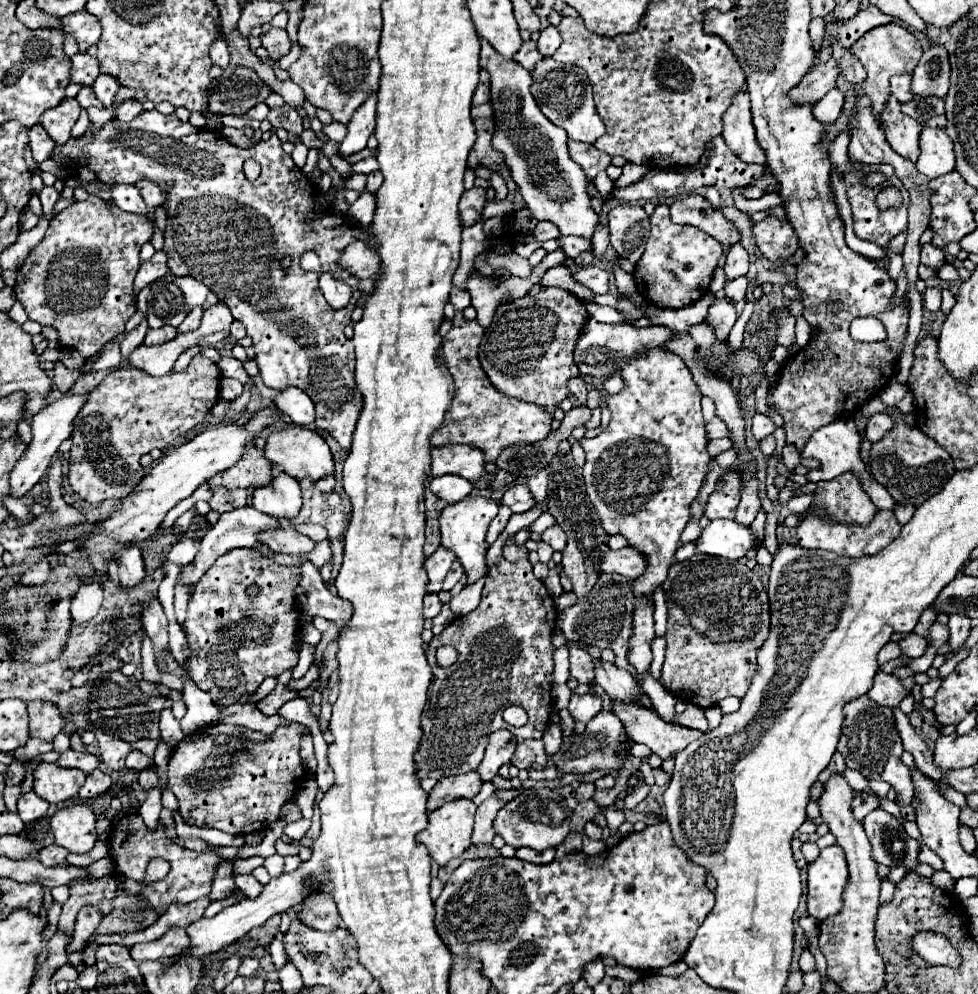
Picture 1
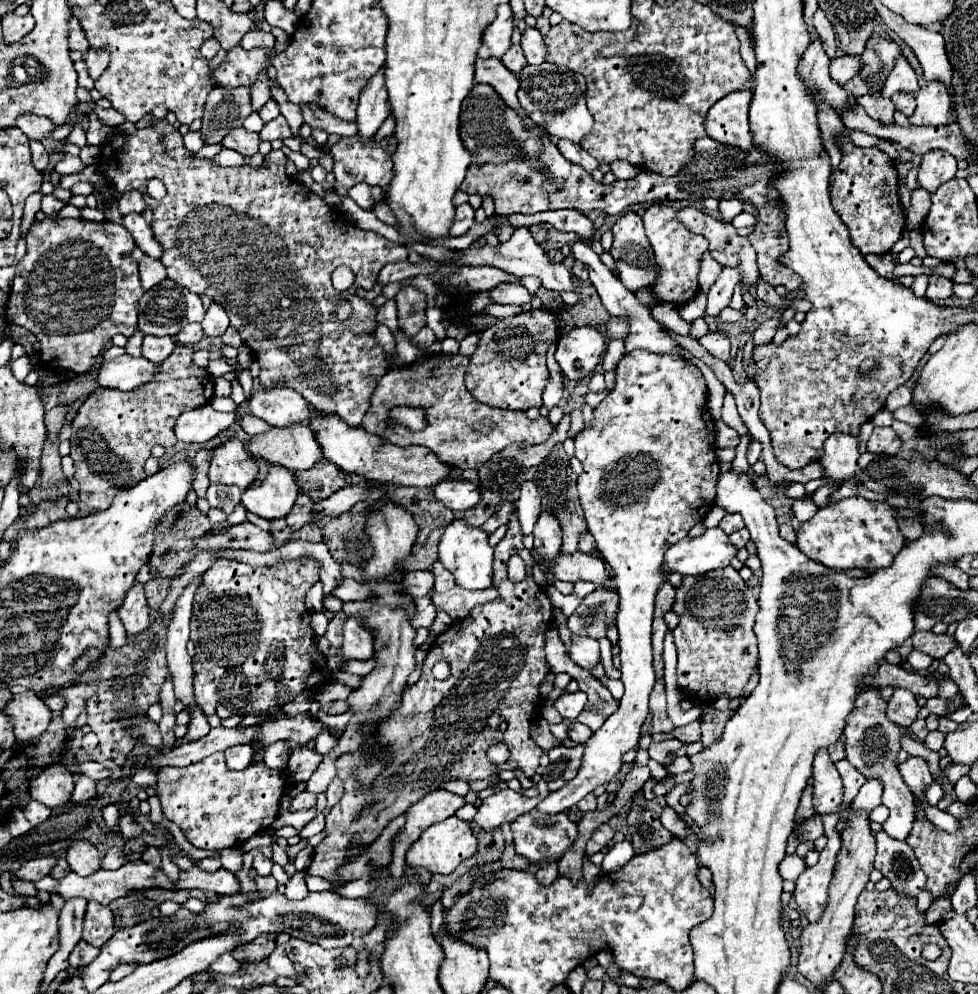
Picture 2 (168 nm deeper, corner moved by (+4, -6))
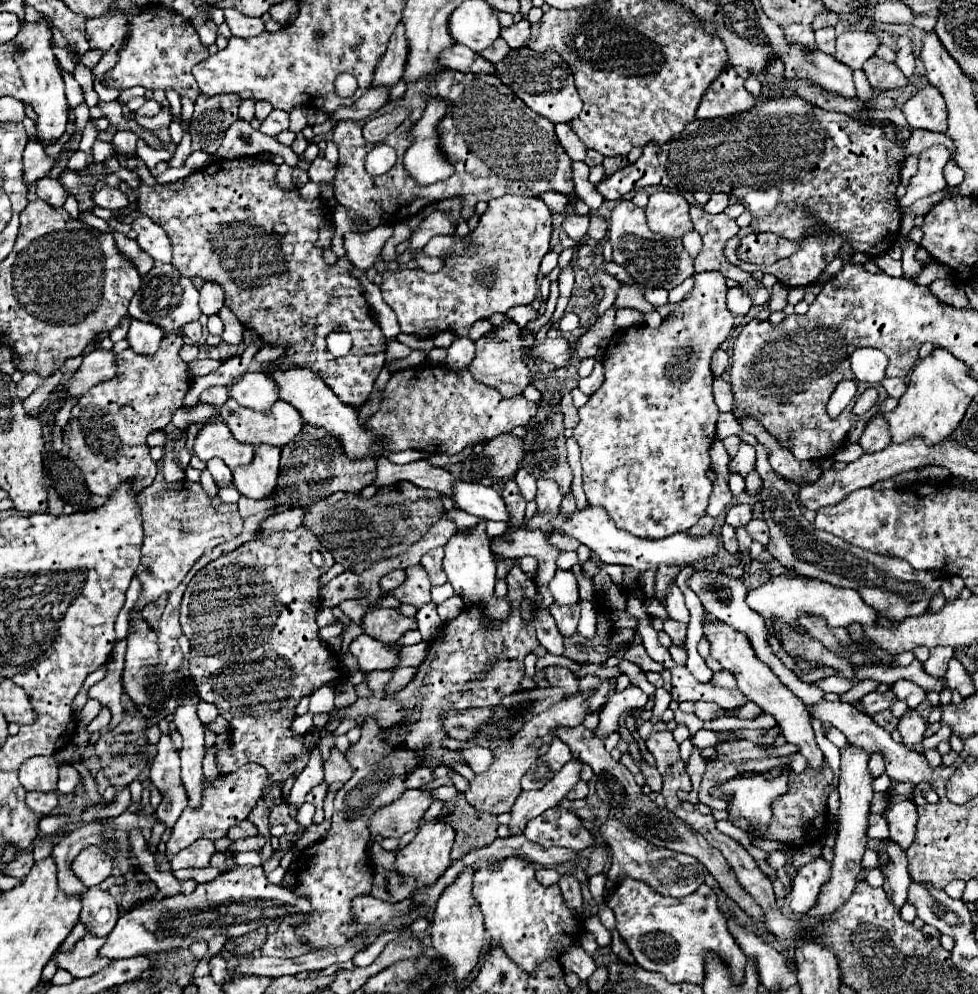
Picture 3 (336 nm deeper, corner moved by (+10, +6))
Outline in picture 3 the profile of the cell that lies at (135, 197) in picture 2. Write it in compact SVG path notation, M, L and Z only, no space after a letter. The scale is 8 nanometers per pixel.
M103 186L99 192L93 192L93 202L109 210L121 210L129 204L127 196L119 188L109 188L109 186Z

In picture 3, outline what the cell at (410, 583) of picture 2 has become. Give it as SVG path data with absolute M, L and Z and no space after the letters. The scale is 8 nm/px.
M393 570L393 572L389 572L389 574L385 574L383 578L381 578L381 582L379 582L379 586L381 586L381 590L385 592L385 590L395 590L399 584L403 584L405 582L405 570Z

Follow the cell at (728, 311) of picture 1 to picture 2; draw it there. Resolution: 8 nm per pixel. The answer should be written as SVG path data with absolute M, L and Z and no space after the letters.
M715 330L715 332L709 332L705 334L705 338L701 340L701 346L715 358L727 362L729 360L729 338L725 332L721 330Z

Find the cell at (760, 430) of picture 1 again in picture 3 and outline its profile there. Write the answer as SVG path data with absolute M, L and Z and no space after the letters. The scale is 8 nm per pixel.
M741 442L737 456L731 458L729 462L729 470L739 472L741 476L747 476L753 468L755 468L755 450L747 442Z

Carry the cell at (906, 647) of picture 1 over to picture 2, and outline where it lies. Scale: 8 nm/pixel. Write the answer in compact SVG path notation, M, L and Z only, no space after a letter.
M913 650L913 652L907 656L907 662L911 664L911 668L913 668L913 670L923 670L923 668L929 668L929 666L931 666L933 658L931 658L931 656L927 656L927 654L923 654L923 652Z

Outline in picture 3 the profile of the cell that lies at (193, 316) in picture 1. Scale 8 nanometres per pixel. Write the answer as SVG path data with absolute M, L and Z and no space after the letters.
M189 322L189 324L185 324L185 326L181 328L181 332L185 334L185 338L187 338L189 342L199 344L199 340L201 340L201 324L199 324L199 322Z

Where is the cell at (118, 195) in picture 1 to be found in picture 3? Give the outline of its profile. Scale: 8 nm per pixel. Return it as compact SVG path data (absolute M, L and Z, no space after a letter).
M139 216L133 220L131 228L137 232L137 244L157 262L171 262L171 242L161 226L151 218Z

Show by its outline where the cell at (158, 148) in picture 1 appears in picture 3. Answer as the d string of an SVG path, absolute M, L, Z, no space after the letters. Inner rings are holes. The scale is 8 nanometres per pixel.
M251 156L235 160L213 160L203 170L155 186L139 184L139 208L155 224L159 224L173 246L171 264L187 278L199 276L209 282L217 282L225 290L225 306L239 318L239 322L255 330L269 346L283 346L283 354L275 360L277 364L291 368L301 366L313 370L335 394L337 398L353 408L361 408L373 390L375 378L383 368L385 356L385 336L373 318L371 306L365 298L365 288L359 282L351 282L351 260L347 256L339 258L335 266L323 260L325 248L317 248L321 222L331 220L329 208L321 198L305 200L299 188L281 188L277 184L277 164L271 160L257 160ZM281 222L287 226L287 234L277 234L273 226ZM335 330L347 330L353 340L353 348L347 356L335 358L325 352L325 338Z

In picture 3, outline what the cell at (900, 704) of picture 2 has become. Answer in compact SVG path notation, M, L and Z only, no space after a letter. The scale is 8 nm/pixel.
M897 680L891 690L895 692L895 698L905 702L909 708L917 708L925 700L925 690L911 680Z

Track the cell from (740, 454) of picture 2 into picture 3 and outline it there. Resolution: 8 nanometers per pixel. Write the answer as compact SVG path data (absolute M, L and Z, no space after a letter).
M729 472L729 475L729 488L733 496L737 496L745 490L745 479L738 473Z

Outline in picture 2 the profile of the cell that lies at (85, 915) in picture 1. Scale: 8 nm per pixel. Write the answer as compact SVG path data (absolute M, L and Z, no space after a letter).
M91 900L85 914L85 928L83 928L83 940L91 946L101 948L111 936L115 934L115 918L109 906L101 906L99 902Z

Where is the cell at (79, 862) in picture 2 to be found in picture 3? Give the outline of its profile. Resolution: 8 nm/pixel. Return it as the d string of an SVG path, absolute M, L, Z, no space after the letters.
M87 846L81 854L73 860L73 872L81 878L81 882L91 888L103 882L113 872L113 862L107 852L99 846Z

